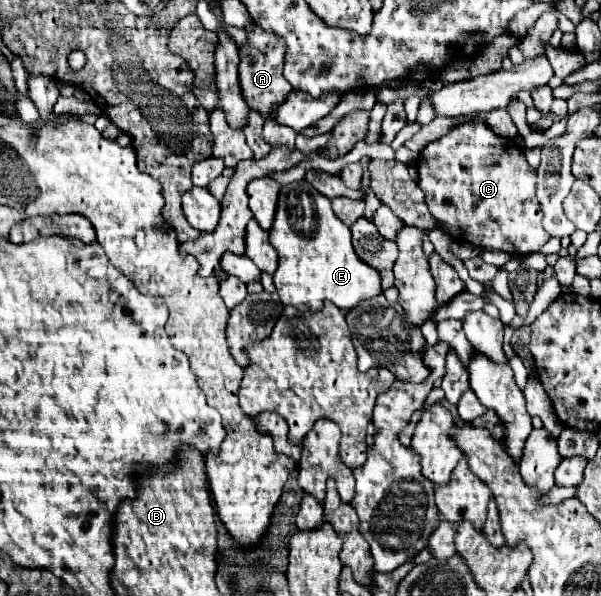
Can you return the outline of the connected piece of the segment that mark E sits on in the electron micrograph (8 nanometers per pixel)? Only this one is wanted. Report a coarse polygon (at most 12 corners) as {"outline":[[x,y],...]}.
{"outline":[[281,187],[269,241],[283,305],[381,293],[331,199]]}

